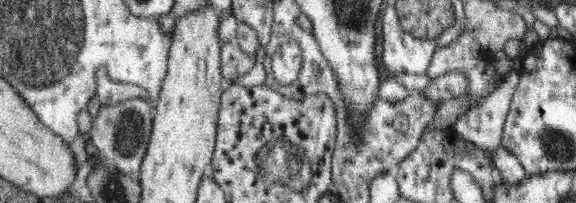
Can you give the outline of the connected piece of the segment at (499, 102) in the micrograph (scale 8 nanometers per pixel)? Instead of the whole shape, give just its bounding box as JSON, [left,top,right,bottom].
[453,72,519,164]

